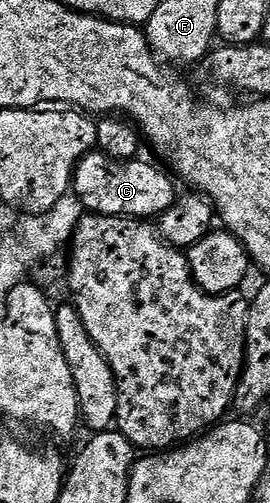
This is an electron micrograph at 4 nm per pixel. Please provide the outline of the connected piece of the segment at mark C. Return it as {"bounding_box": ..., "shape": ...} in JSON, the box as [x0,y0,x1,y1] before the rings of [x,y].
{"bounding_box":[73,151,175,219],"shape":[[[92,151],[75,167],[73,193],[83,202],[84,210],[95,215],[132,219],[162,218],[175,206],[175,185],[157,166],[143,160],[114,161],[103,153]]]}

